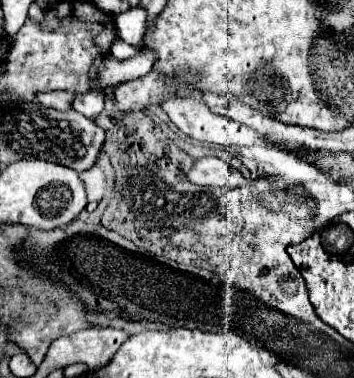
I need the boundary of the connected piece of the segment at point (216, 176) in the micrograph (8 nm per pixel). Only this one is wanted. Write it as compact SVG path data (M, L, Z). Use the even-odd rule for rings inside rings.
M200 158L188 170L188 180L198 186L226 186L228 182L228 164L220 158Z

